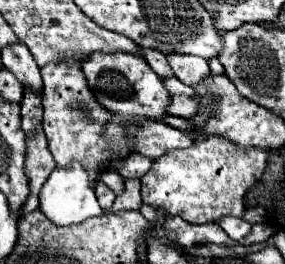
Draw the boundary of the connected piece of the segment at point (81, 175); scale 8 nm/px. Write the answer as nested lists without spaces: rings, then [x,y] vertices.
[[[72,164],[66,170],[56,168],[50,174],[50,178],[44,182],[38,202],[40,202],[38,210],[56,226],[72,226],[72,224],[80,224],[80,222],[88,220],[90,216],[104,214],[104,210],[98,206],[94,190],[90,190],[88,172],[80,164]]]

